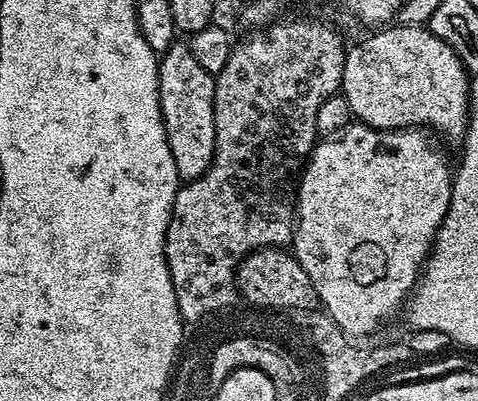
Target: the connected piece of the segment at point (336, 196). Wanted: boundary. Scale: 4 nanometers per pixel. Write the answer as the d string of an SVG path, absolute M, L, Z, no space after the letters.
M351 124L337 136L327 137L315 145L306 165L302 167L301 175L296 183L296 221L294 223L294 241L292 253L297 258L300 268L308 272L308 280L312 280L312 288L316 288L320 296L320 306L326 312L326 317L337 329L345 334L352 332L372 332L373 327L381 323L389 323L394 313L405 307L413 289L418 285L418 279L426 259L430 256L430 249L434 247L434 238L438 234L440 224L448 212L452 200L452 186L454 176L450 158L429 138L431 135L422 128L407 128L405 130L377 130L371 126Z

